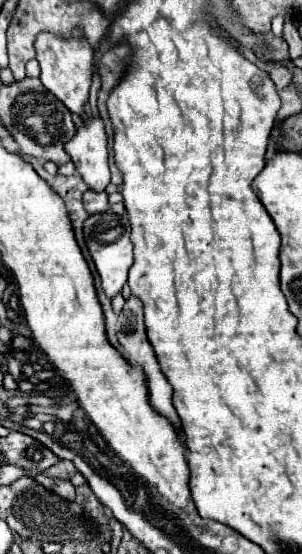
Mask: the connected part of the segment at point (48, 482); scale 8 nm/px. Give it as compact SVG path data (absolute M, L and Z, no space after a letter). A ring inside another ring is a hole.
M38 473L38 483L42 483L44 487L48 487L60 497L74 501L74 485L68 479L52 479L52 477L46 477L44 473Z

